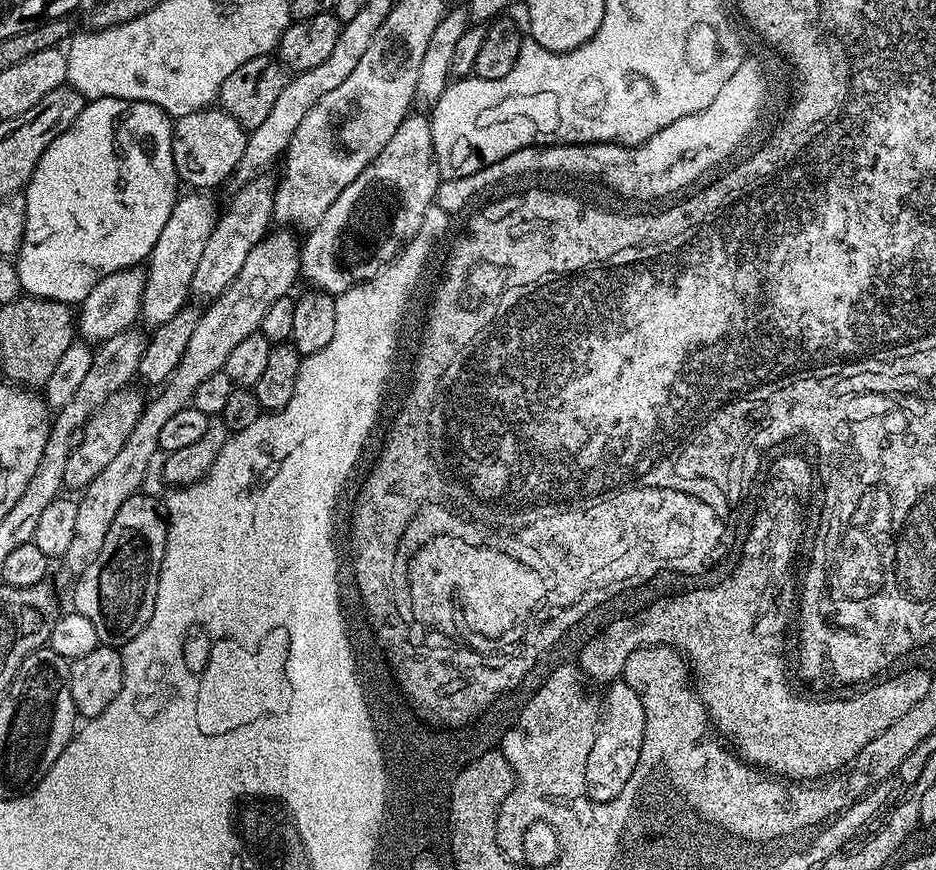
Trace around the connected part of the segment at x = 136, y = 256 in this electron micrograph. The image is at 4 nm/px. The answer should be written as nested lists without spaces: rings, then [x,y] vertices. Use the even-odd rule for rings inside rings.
[[[103,96],[88,100],[82,114],[46,146],[23,189],[25,232],[14,256],[20,287],[27,295],[76,306],[107,275],[147,261],[178,199],[172,157],[173,123],[173,117],[150,102]]]

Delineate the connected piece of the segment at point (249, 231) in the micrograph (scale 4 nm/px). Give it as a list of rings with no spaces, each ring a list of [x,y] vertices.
[[[260,174],[251,182],[240,186],[236,197],[228,204],[228,209],[219,213],[214,230],[210,238],[206,238],[206,250],[202,250],[202,259],[198,261],[198,270],[194,270],[192,279],[192,292],[195,295],[215,298],[221,296],[230,286],[230,282],[238,276],[238,270],[242,268],[242,262],[246,262],[246,254],[254,248],[257,242],[263,240],[270,231],[272,216],[276,212],[275,183],[271,184]]]

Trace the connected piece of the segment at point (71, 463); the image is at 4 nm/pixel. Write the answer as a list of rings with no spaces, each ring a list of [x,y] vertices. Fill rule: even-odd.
[[[125,388],[110,395],[103,406],[88,419],[82,429],[80,441],[73,447],[70,458],[67,459],[63,482],[67,489],[86,488],[90,481],[98,476],[114,460],[115,455],[130,436],[137,425],[138,418],[144,411],[144,398],[133,388]]]

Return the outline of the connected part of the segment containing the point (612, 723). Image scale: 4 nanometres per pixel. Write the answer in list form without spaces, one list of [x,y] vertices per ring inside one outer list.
[[[614,686],[604,706],[599,739],[595,740],[596,746],[591,751],[586,781],[587,789],[602,804],[606,803],[608,797],[615,796],[620,791],[621,784],[628,779],[632,765],[636,763],[636,755],[645,734],[645,711],[636,698],[628,687]]]

